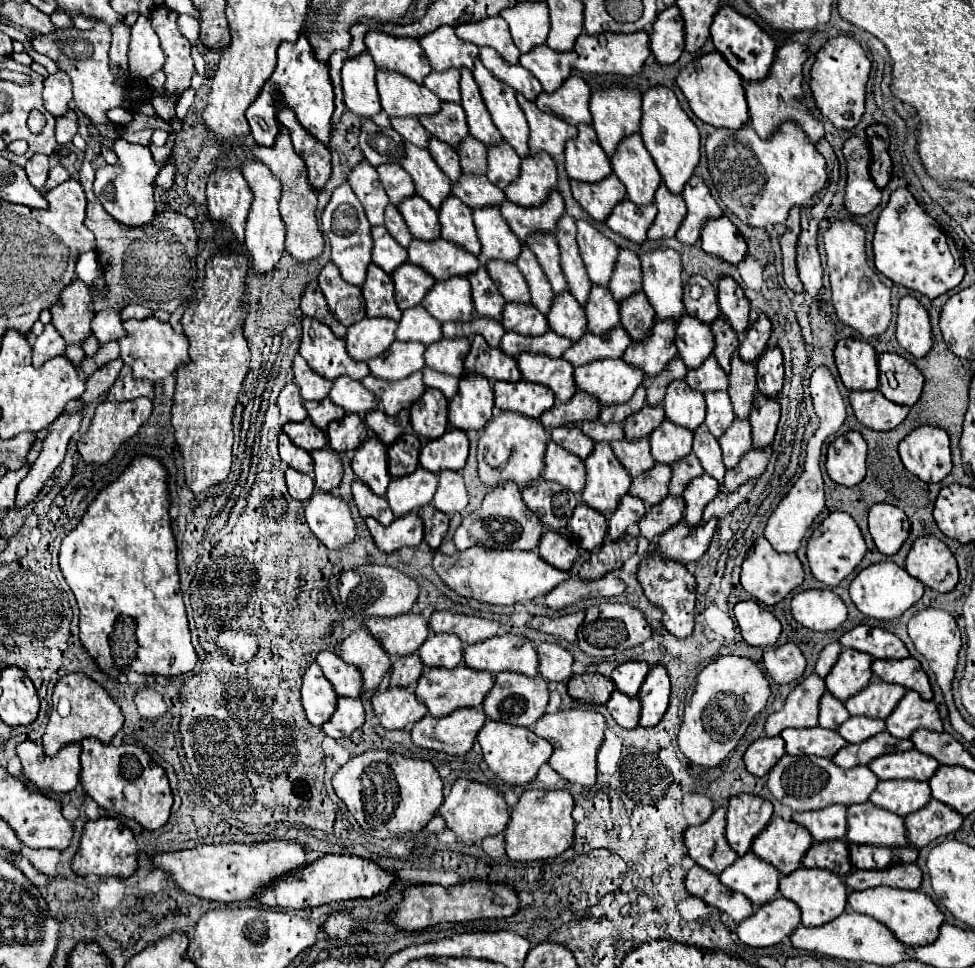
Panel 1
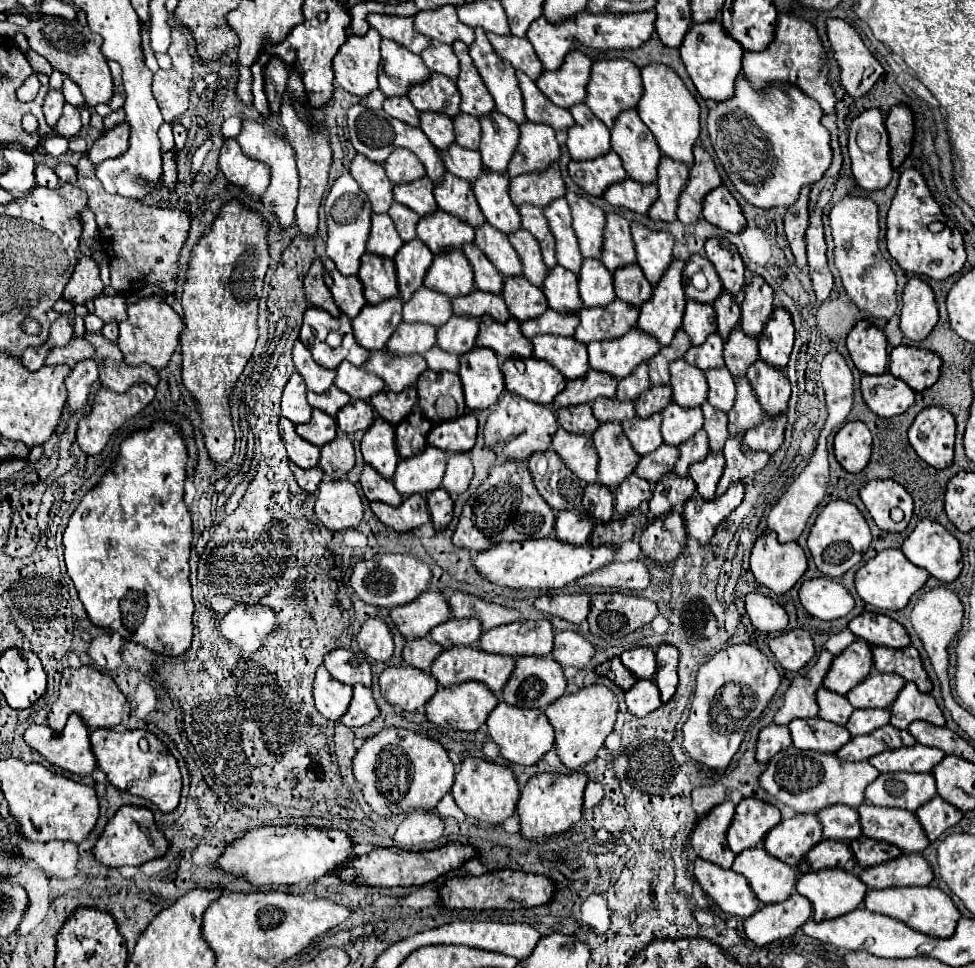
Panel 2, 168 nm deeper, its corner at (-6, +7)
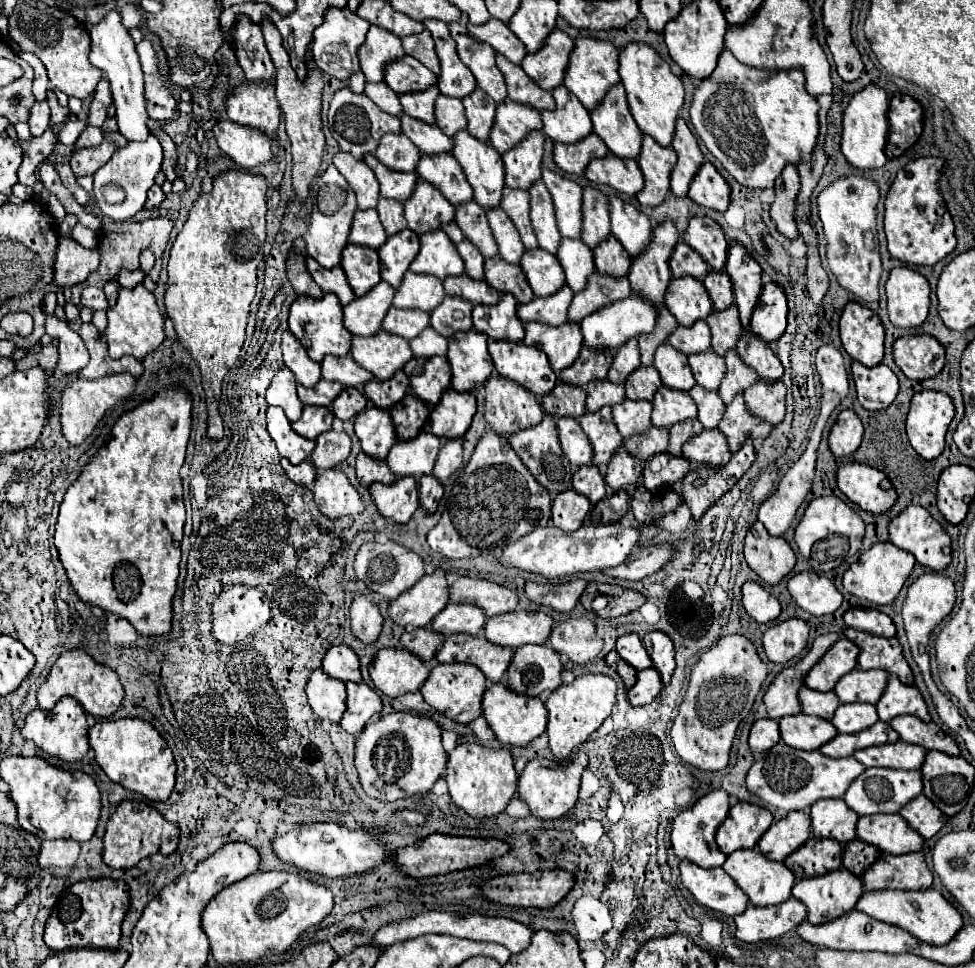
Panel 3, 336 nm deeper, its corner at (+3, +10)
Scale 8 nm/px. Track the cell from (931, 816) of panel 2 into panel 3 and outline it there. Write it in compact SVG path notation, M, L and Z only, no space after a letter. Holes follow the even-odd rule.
M918 795L908 805L900 809L900 815L910 823L912 829L916 829L924 839L930 839L936 835L948 821L948 817L924 795Z

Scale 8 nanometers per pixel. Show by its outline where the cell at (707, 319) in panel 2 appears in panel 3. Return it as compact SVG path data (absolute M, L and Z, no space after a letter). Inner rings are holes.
M688 277L682 281L672 279L670 289L666 291L666 307L682 327L692 327L712 313L712 301L702 281L690 281Z

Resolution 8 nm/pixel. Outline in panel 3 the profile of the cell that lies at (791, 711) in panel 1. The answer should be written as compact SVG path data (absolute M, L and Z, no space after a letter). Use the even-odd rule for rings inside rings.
M828 633L828 635L820 635L812 649L806 653L806 657L802 657L796 665L782 669L776 679L772 681L772 685L768 687L766 695L764 695L764 703L768 707L768 717L770 719L782 719L786 715L798 715L802 713L802 705L798 699L798 689L804 685L804 677L808 675L808 671L822 659L822 655L840 639L842 635L838 633Z

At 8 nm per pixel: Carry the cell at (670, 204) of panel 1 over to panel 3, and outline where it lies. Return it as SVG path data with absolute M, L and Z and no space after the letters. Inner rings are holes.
M644 137L642 141L642 153L638 159L638 165L644 173L644 189L636 195L640 205L646 207L658 207L666 193L668 193L668 181L670 173L676 165L678 157L672 147L662 149L652 137Z

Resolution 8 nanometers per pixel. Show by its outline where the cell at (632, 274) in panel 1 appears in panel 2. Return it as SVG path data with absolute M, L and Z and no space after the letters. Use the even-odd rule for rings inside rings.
M607 212L605 218L607 218L607 224L603 232L601 262L609 272L613 272L619 266L627 266L635 262L635 248L631 240L629 222L615 212Z

